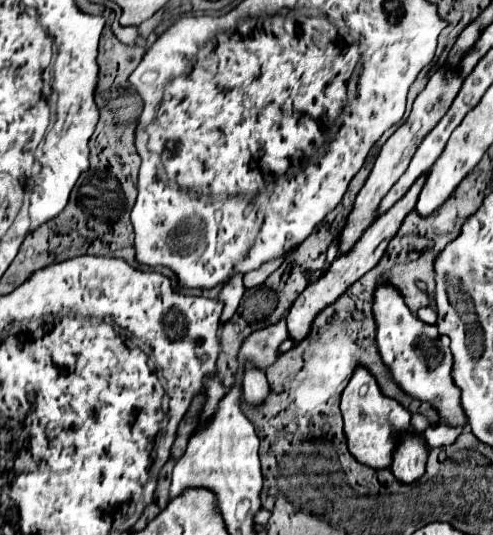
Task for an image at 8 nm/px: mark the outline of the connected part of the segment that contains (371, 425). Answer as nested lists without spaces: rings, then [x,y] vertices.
[[[357,365],[353,377],[349,379],[341,395],[341,413],[345,419],[345,435],[347,435],[349,451],[357,457],[357,461],[373,469],[389,467],[399,435],[403,431],[413,433],[413,427],[409,425],[411,413],[399,401],[393,401],[381,393],[373,373],[365,365]]]

